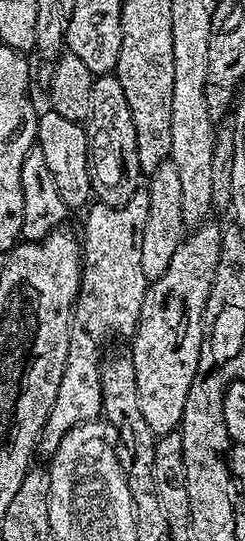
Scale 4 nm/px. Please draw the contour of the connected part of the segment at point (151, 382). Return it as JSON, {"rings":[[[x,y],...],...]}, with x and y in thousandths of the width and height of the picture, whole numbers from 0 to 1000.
{"rings":[[[829,412],[718,457],[702,486],[669,508],[600,525],[563,612],[539,625],[555,678],[555,715],[571,723],[571,760],[637,804],[694,804],[739,787],[751,738],[800,693],[824,647],[841,556],[865,538],[906,455],[902,421]]]}

